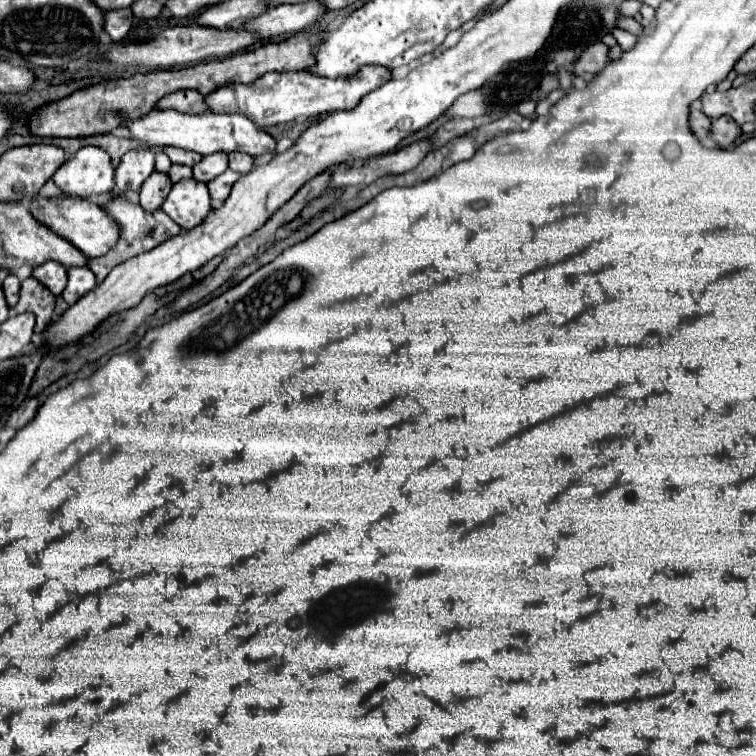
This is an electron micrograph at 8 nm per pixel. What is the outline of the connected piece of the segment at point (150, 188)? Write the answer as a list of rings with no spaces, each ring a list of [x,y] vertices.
[[[153,172],[153,176],[149,176],[149,180],[145,180],[145,184],[141,186],[141,208],[145,212],[159,210],[167,198],[171,186],[173,184],[171,184],[167,174]]]

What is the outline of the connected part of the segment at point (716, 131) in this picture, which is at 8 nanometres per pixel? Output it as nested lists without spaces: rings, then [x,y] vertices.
[[[721,116],[721,118],[713,120],[711,140],[715,140],[721,148],[733,146],[733,142],[739,134],[741,134],[741,126],[731,116]]]

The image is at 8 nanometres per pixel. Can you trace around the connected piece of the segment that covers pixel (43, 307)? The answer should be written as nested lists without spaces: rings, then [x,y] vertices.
[[[29,276],[27,280],[21,282],[21,298],[13,310],[17,314],[33,312],[37,316],[35,332],[41,334],[45,326],[51,322],[51,316],[55,310],[55,296],[43,284],[39,284],[37,278]]]

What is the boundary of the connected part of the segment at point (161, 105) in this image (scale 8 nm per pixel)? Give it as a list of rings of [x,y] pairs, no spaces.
[[[179,90],[179,92],[163,96],[155,104],[155,110],[177,110],[177,112],[183,112],[183,114],[201,114],[207,108],[205,108],[203,96],[199,92]]]

